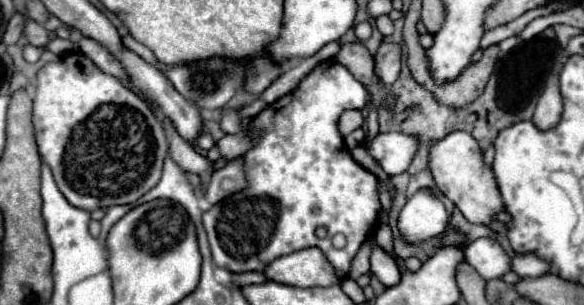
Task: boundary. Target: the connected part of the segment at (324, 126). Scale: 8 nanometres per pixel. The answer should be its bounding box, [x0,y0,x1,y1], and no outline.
[204,59,382,277]

